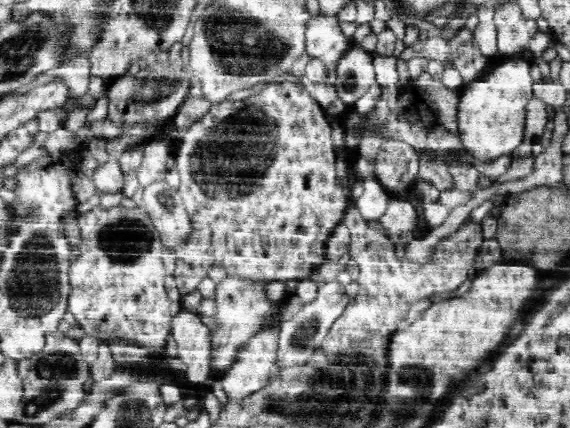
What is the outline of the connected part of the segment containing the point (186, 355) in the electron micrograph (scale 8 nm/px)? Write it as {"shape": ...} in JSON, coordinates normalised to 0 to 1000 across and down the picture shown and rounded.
{"shape":[[[321,724],[309,738],[304,738],[300,783],[311,799],[311,832],[309,836],[318,846],[323,869],[323,883],[333,888],[333,893],[344,897],[344,904],[358,909],[363,900],[375,895],[374,869],[370,864],[372,836],[375,836],[375,780],[368,771],[368,762],[358,755],[358,745],[351,741],[351,734]]]}

